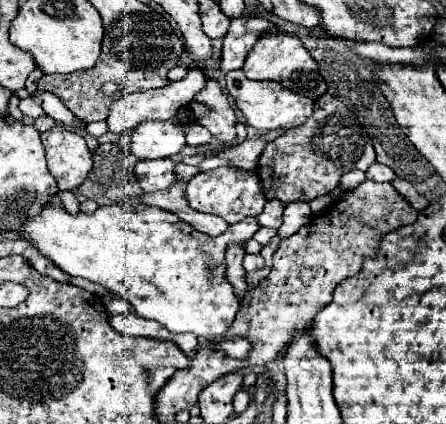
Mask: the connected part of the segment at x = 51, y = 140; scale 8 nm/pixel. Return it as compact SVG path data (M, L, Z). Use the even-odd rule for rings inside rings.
M54 125L42 133L42 145L46 149L48 171L58 181L58 191L74 191L82 185L92 169L92 153L82 135Z

